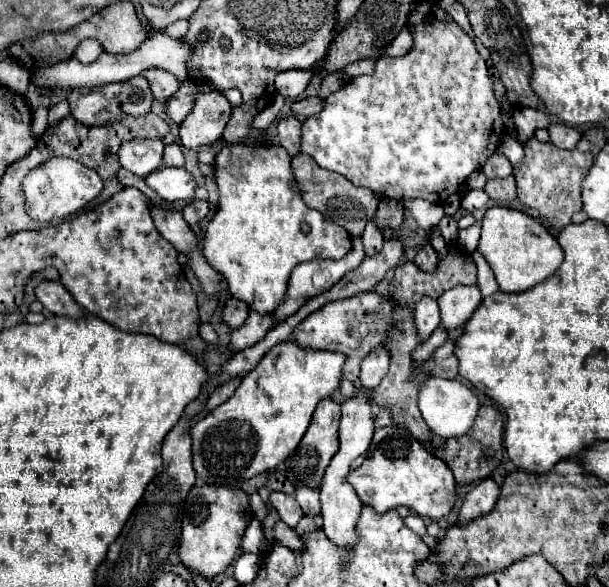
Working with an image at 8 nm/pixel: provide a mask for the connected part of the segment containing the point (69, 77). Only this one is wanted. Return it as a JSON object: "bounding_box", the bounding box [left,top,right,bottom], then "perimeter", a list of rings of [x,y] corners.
{"bounding_box":[32,32,190,90],"perimeter":[[[152,32],[150,38],[146,38],[140,46],[140,50],[134,50],[132,54],[100,54],[100,58],[94,64],[84,65],[80,63],[74,56],[58,62],[50,68],[37,70],[36,76],[32,78],[34,86],[48,86],[54,90],[72,90],[72,88],[80,88],[80,86],[102,86],[102,84],[110,84],[110,82],[122,82],[128,80],[132,76],[142,74],[148,68],[158,68],[158,70],[168,70],[174,76],[178,76],[180,80],[188,80],[188,70],[186,70],[186,58],[190,54],[190,46],[184,40],[176,40],[164,34],[156,34]]]}

